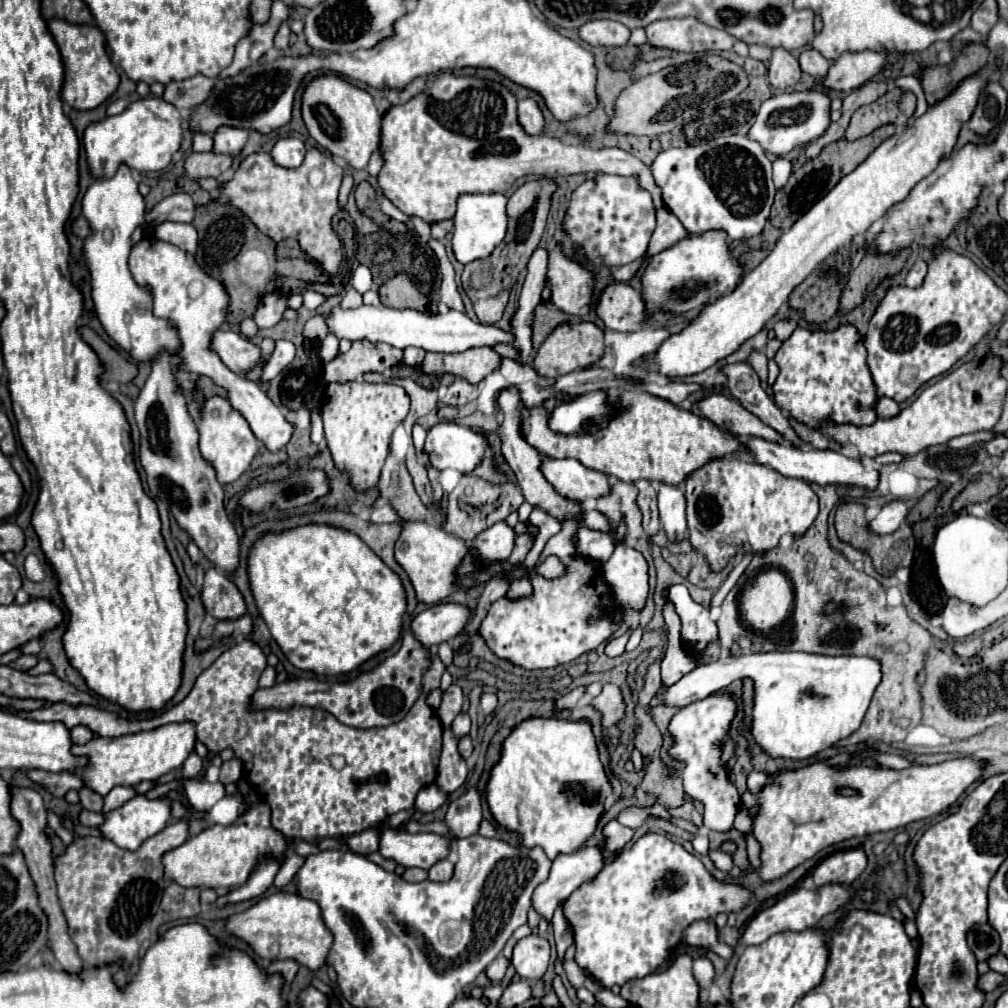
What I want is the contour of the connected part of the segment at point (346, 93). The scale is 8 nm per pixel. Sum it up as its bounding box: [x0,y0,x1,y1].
[302,74,380,168]

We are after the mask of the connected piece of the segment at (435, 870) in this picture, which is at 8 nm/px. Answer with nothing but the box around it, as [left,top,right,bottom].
[428,860,454,882]

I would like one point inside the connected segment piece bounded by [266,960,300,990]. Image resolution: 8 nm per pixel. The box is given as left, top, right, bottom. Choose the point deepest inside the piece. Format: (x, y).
(288, 968)

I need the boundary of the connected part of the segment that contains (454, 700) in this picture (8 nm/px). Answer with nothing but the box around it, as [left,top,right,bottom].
[438,684,464,728]

